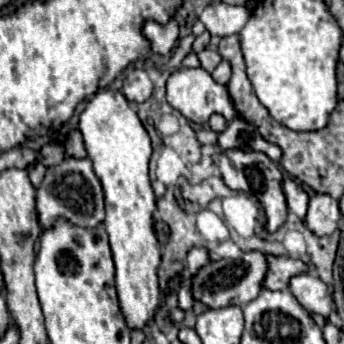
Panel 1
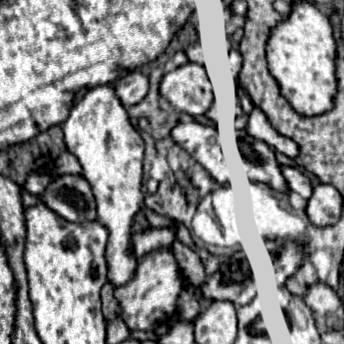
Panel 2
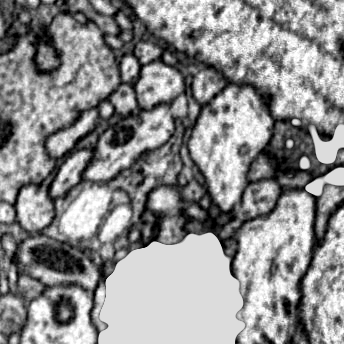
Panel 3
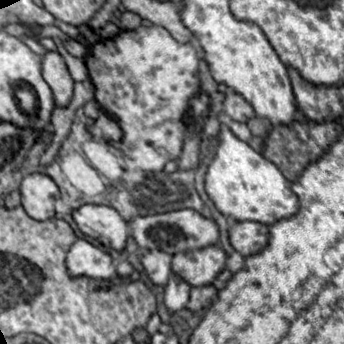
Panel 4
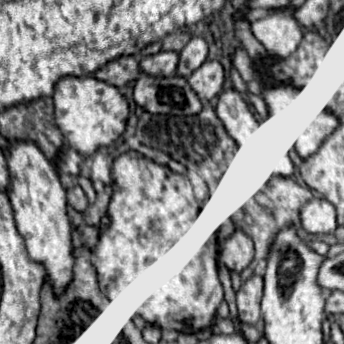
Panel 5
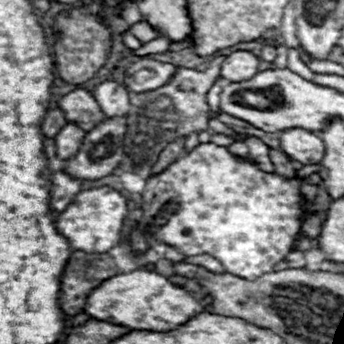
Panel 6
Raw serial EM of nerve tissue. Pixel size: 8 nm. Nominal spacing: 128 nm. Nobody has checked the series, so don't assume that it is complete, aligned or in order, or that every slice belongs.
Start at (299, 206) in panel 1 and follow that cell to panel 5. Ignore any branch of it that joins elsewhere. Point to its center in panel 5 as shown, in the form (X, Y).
(233, 109)

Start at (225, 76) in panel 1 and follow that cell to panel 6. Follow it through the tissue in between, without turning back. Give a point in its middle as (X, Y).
(76, 104)

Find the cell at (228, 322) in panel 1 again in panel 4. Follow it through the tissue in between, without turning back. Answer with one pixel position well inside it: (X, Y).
(55, 72)

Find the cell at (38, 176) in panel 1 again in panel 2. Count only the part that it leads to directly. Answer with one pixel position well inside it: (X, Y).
(36, 184)

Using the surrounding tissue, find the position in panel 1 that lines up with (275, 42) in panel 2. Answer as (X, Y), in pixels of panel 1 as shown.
(262, 45)

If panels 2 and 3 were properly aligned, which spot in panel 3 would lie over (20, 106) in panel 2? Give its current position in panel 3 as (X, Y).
(312, 100)

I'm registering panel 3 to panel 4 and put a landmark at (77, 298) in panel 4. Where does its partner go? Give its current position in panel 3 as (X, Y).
(35, 98)

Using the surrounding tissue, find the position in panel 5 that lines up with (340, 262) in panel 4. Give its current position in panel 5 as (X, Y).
(47, 10)

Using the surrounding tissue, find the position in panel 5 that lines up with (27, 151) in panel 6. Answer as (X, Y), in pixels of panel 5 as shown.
(137, 24)

